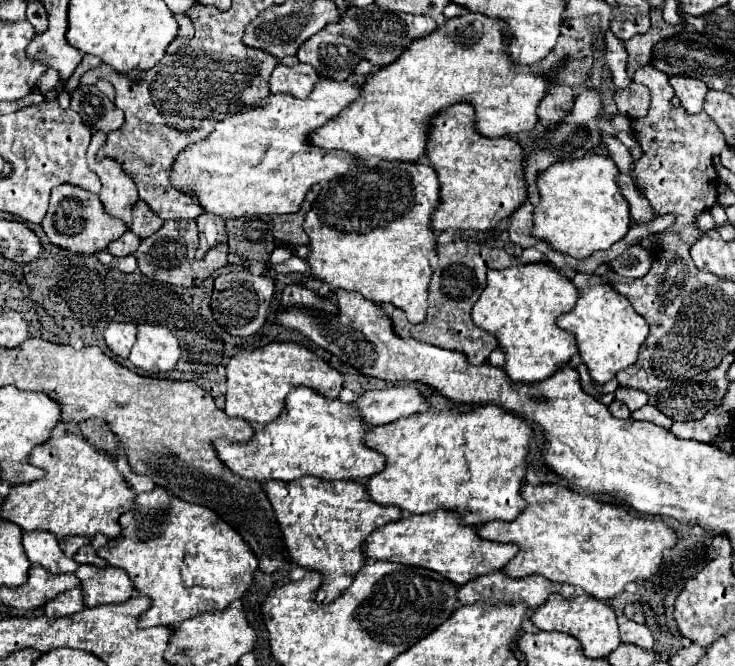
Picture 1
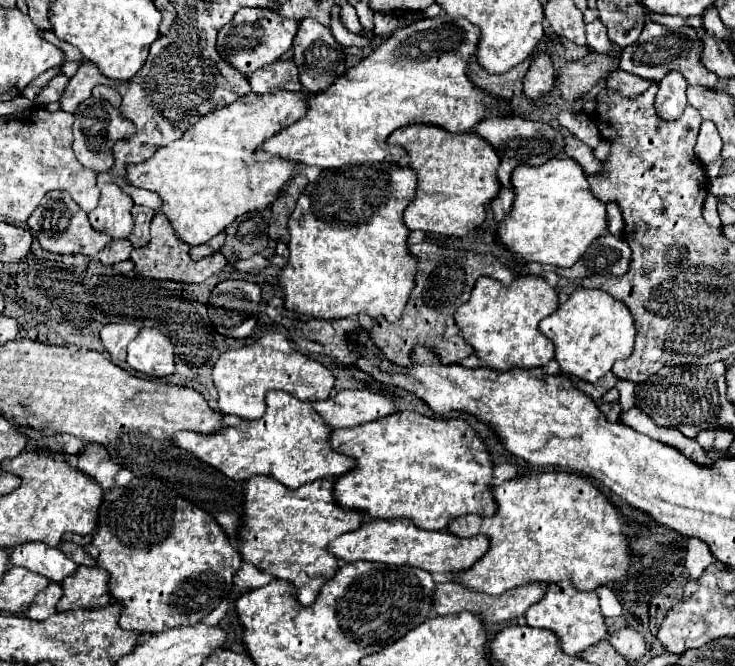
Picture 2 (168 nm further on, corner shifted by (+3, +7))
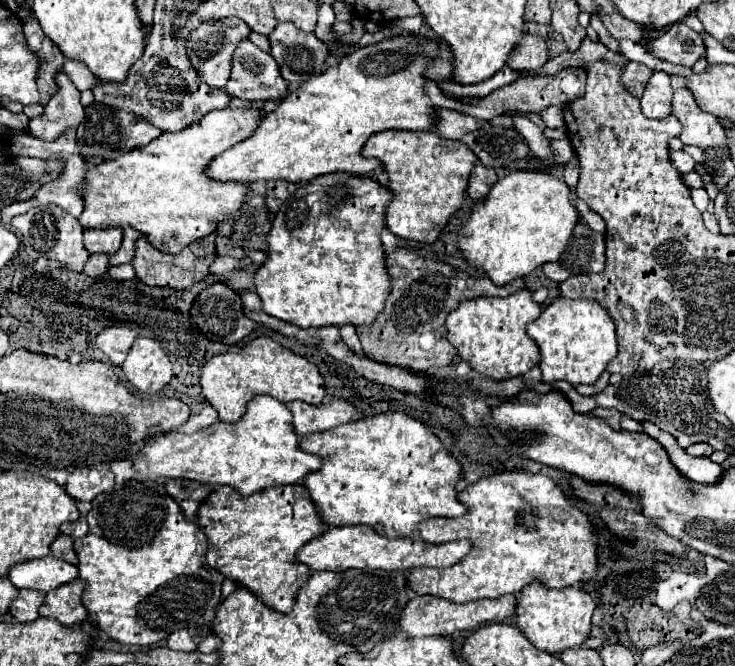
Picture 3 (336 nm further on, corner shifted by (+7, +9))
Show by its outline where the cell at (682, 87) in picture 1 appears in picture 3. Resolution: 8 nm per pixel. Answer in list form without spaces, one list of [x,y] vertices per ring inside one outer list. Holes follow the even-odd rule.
[[[655,71],[649,79],[645,93],[641,97],[643,115],[649,119],[663,119],[671,115],[673,109],[673,87],[671,77],[665,71]]]

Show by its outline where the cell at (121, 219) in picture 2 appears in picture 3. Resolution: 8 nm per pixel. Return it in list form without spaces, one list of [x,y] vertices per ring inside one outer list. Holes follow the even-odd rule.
[[[101,229],[101,231],[85,231],[83,243],[89,253],[115,253],[121,247],[123,231],[117,229]]]

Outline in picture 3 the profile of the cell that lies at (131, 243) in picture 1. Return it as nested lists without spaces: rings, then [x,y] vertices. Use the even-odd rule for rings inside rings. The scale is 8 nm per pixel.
[[[91,255],[83,271],[91,277],[99,277],[105,275],[107,269],[109,269],[109,255]]]

